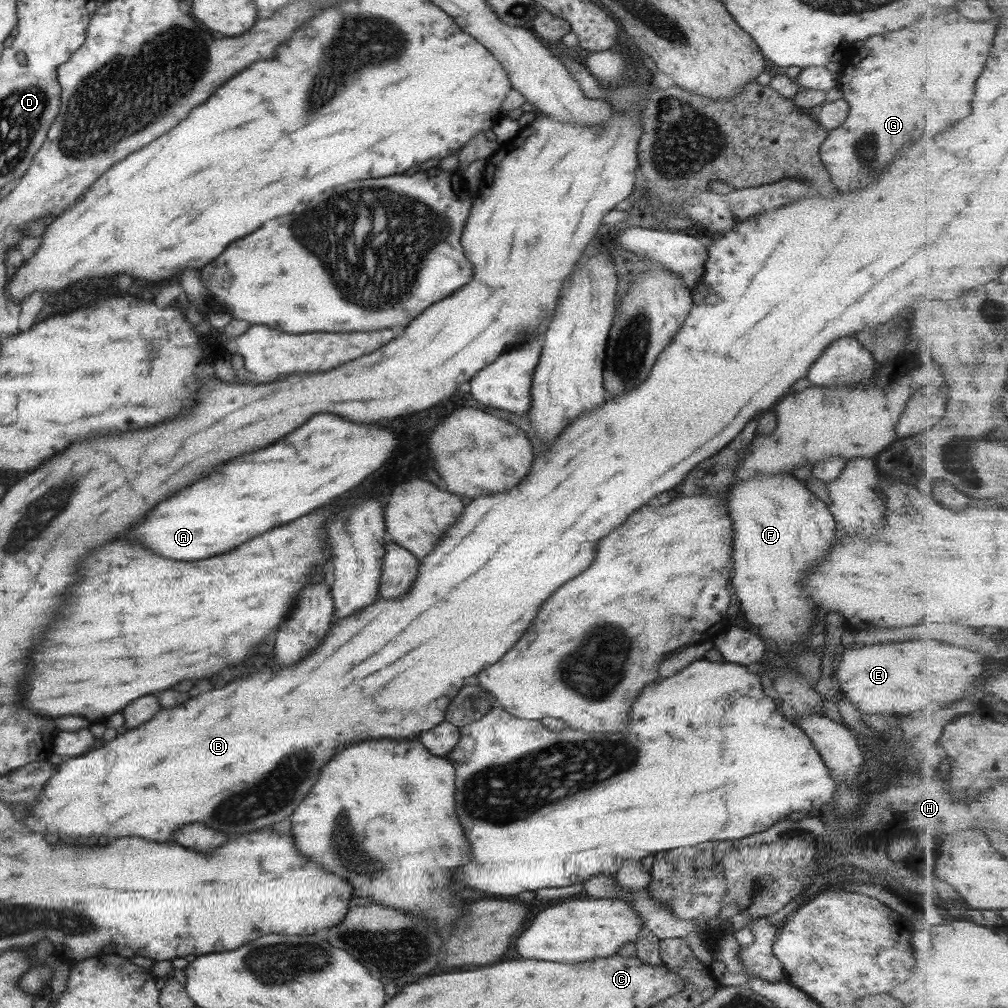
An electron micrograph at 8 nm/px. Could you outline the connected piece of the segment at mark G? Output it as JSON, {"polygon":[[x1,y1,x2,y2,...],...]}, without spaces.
{"polygon":[[955,4,955,10,947,12,945,16,933,20,925,18,909,28,869,36,864,40,859,52,851,56,847,69,839,72,836,82,842,99,848,104,848,115,841,126,828,131,819,147,820,161,830,174,835,188,843,194,863,188,885,170,885,164,889,164,905,144,919,136,937,136,957,120,967,118,975,98,975,82,985,70,995,32,997,26,993,22,971,22]]}

